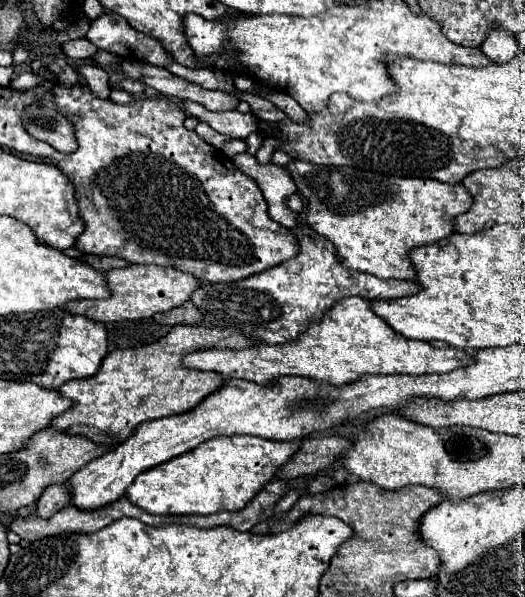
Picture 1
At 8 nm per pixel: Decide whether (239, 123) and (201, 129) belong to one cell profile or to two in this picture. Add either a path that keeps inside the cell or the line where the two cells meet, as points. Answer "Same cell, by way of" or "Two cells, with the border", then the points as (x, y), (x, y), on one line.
Two cells, with the border (200, 122), (208, 124), (208, 126), (216, 130), (216, 132), (229, 136), (231, 139)

